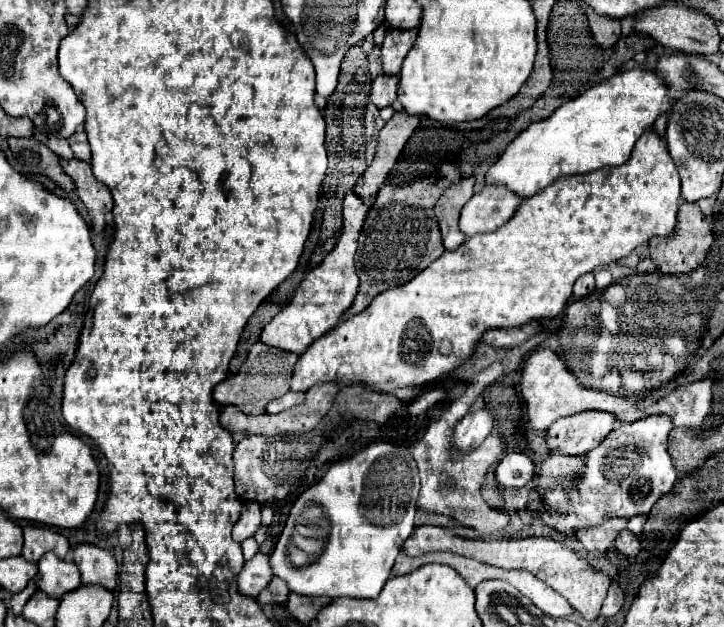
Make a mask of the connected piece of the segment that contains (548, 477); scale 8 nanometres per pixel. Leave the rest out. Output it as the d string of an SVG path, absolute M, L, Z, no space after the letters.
M554 452L546 454L546 460L540 464L540 474L538 474L538 496L540 500L546 498L546 492L550 492L556 484L562 486L562 482L574 482L570 480L572 474L578 474L578 470L584 466L582 462L586 456L560 456Z

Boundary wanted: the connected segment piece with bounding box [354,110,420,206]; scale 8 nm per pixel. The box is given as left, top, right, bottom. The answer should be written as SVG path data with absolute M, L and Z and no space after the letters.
M400 110L400 112L394 112L394 116L380 130L376 156L372 164L366 168L366 172L360 176L358 184L354 186L354 192L362 198L366 206L374 204L374 198L380 186L386 182L404 144L408 142L412 132L418 128L418 124L420 124L420 116L410 116L404 110Z

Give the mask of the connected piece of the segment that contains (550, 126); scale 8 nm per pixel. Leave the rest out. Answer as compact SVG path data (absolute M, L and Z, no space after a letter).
M628 70L622 74L614 74L612 78L592 86L586 90L582 96L568 98L558 110L554 110L552 116L546 120L532 122L526 130L522 130L500 154L500 158L490 164L484 186L506 186L510 192L514 192L518 198L530 198L538 194L542 188L552 184L558 176L568 176L568 174L578 174L578 172L590 172L602 166L618 166L624 164L636 140L640 134L654 124L658 114L668 112L672 104L672 96L668 94L666 84L650 70Z

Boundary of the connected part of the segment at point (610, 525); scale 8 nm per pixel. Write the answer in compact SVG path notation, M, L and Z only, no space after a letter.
M610 518L610 520L604 520L596 528L582 528L576 534L578 534L578 538L586 550L606 552L608 548L614 546L616 536L620 534L620 530L626 528L626 524L628 524L626 518Z

